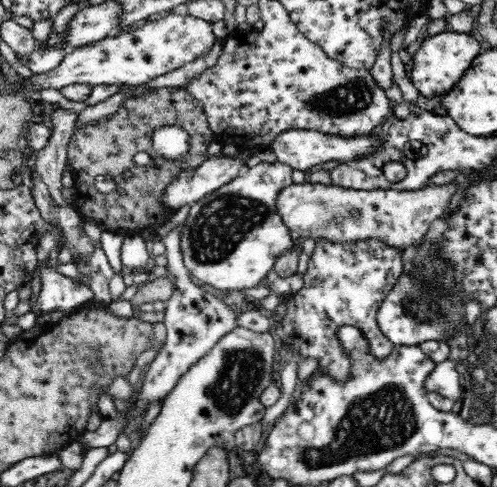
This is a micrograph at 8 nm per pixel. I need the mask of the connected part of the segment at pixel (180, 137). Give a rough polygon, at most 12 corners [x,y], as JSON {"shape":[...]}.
{"shape":[[178,125],[152,133],[152,148],[168,160],[188,150],[189,136]]}

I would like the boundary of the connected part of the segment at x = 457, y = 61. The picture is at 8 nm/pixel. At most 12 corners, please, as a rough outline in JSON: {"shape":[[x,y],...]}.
{"shape":[[449,27],[413,56],[411,81],[426,98],[456,86],[481,52]]}

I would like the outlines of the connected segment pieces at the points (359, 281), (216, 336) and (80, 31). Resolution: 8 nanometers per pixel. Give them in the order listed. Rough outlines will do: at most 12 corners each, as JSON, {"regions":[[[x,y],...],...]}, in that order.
{"regions":[[[318,240],[304,287],[271,331],[290,355],[344,380],[337,338],[395,345],[376,310],[406,259],[377,240]],[[184,224],[163,238],[175,277],[165,301],[166,344],[136,400],[78,440],[112,446],[177,380],[237,327],[237,310],[194,282]],[[119,4],[86,6],[34,49],[74,47],[106,38]]]}

